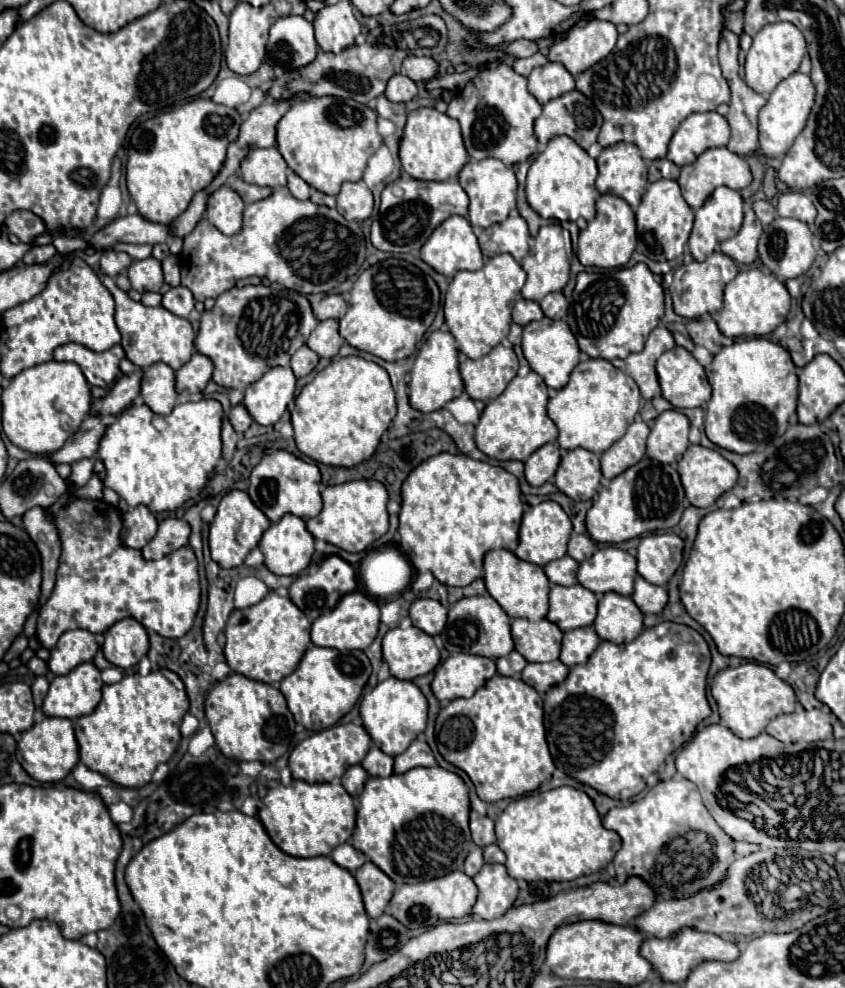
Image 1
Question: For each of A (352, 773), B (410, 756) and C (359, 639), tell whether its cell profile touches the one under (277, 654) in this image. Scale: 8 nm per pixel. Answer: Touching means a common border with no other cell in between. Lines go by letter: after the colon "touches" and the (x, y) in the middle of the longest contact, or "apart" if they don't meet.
A: apart
B: apart
C: touches (309, 633)

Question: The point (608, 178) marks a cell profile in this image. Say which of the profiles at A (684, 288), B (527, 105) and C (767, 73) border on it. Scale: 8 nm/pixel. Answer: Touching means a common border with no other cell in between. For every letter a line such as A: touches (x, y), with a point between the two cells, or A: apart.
A: apart
B: apart
C: apart

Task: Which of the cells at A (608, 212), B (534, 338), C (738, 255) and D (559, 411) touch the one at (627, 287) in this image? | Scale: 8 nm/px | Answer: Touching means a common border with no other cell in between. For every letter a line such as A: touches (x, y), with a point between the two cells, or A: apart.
A: touches (615, 267)
B: touches (574, 336)
C: apart
D: touches (598, 358)

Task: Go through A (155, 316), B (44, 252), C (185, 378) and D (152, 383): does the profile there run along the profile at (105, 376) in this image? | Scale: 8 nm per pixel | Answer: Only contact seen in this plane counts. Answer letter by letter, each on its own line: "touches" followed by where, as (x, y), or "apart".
A: touches (123, 350)
B: apart
C: apart
D: apart

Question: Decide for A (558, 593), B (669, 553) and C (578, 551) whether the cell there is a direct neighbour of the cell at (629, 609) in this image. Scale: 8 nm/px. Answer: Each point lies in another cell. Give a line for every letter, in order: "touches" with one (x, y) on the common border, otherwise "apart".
A: touches (597, 610)
B: apart
C: apart

